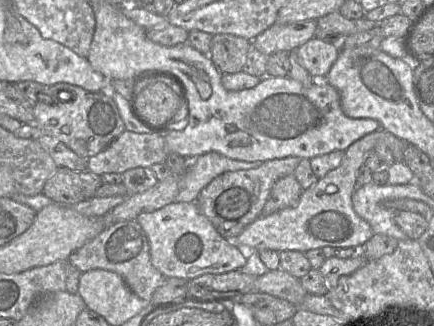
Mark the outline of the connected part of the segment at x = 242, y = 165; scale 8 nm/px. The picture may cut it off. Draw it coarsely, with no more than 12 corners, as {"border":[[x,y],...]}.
{"border":[[217,152],[187,160],[175,202],[196,202],[201,190],[225,172],[263,163]]}

